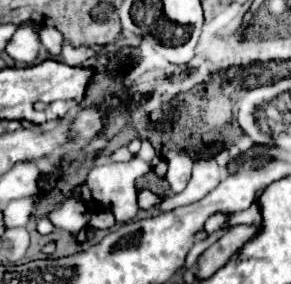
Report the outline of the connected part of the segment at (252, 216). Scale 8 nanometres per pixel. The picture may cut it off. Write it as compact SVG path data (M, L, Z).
M263 189L258 190L256 193L256 198L254 203L248 207L248 209L244 209L244 211L240 211L240 213L236 213L236 215L232 215L232 219L226 223L226 225L242 225L242 223L260 223L260 201L257 199L260 198L264 191Z

